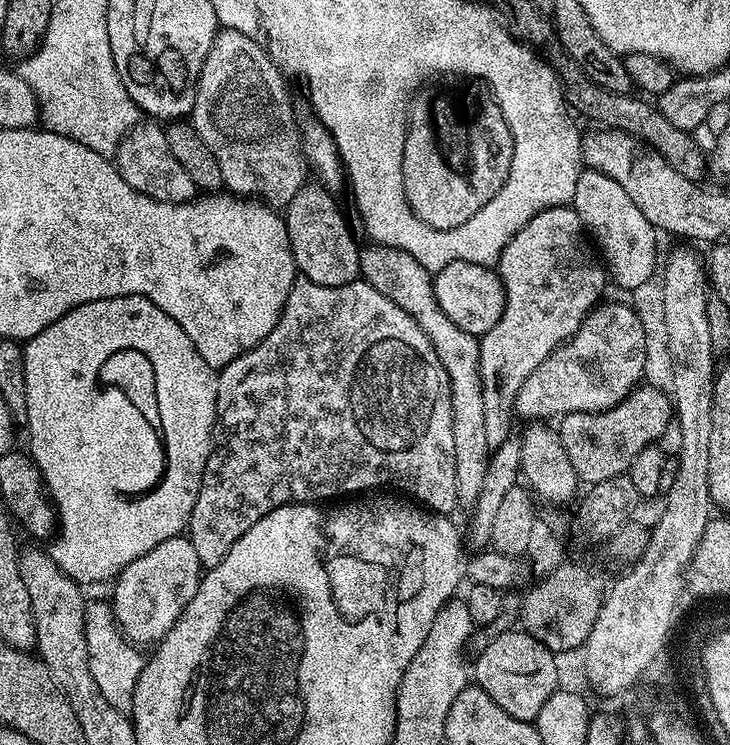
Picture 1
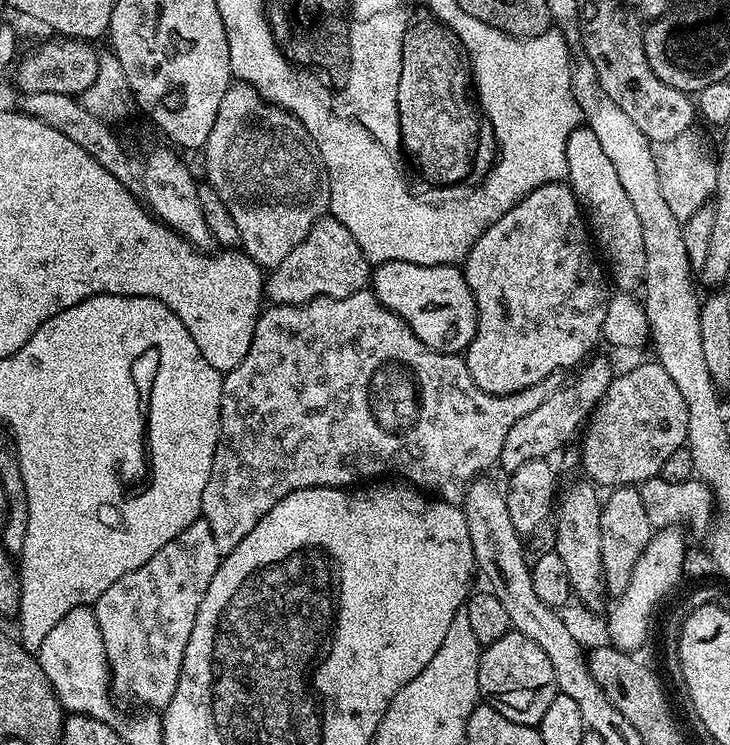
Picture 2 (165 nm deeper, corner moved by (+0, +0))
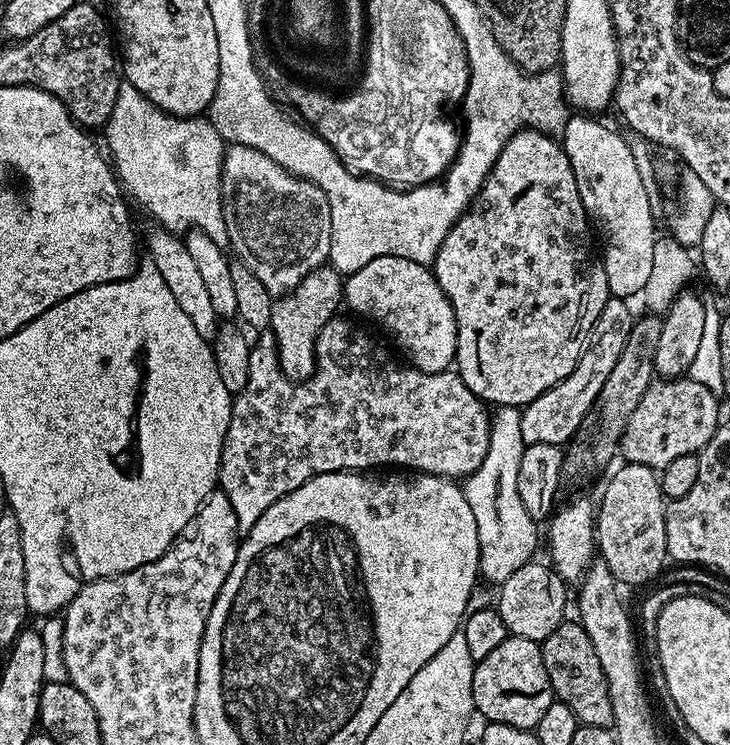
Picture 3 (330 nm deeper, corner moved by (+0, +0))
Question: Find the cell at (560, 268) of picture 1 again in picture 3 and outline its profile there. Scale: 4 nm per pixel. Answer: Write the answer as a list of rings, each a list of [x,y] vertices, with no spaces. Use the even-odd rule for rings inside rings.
[[[535,130],[515,132],[512,135],[502,154],[498,154],[486,182],[480,187],[480,193],[472,199],[472,205],[460,215],[458,222],[454,222],[450,234],[446,234],[434,261],[438,286],[442,286],[446,298],[450,298],[456,315],[455,371],[462,378],[462,382],[466,382],[468,389],[489,406],[504,405],[519,409],[523,405],[534,402],[538,394],[546,394],[550,386],[562,382],[562,378],[569,376],[578,366],[578,358],[593,335],[598,314],[602,314],[606,302],[610,299],[604,261],[597,253],[596,256],[592,253],[594,228],[589,221],[588,211],[582,206],[582,198],[578,194],[578,182],[574,178],[570,158],[566,158],[563,147],[552,140],[555,139],[549,133]]]

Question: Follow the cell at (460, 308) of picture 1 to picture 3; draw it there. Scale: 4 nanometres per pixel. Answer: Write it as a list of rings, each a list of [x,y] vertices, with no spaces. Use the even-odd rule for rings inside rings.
[[[397,256],[374,258],[374,262],[366,262],[362,270],[345,279],[343,303],[349,304],[360,316],[373,316],[412,359],[409,360],[411,367],[423,372],[447,372],[453,367],[456,315],[429,265]]]

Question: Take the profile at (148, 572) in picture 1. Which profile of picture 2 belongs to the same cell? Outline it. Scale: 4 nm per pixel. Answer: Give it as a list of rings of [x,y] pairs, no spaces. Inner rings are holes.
[[[201,518],[195,520],[190,526],[186,526],[186,530],[182,530],[182,534],[178,534],[178,538],[170,538],[170,542],[166,542],[166,546],[162,546],[162,550],[158,550],[158,554],[154,554],[154,558],[150,558],[150,562],[138,566],[138,570],[130,570],[130,574],[122,574],[122,578],[118,578],[118,582],[114,582],[114,586],[110,586],[110,590],[106,590],[106,594],[102,594],[96,599],[94,611],[97,626],[101,628],[101,638],[105,644],[106,658],[111,672],[111,687],[117,693],[118,691],[129,692],[138,703],[149,704],[156,710],[163,710],[170,702],[170,698],[174,698],[174,690],[178,686],[178,674],[182,670],[182,658],[186,654],[186,642],[190,642],[190,630],[194,630],[194,618],[198,618],[198,606],[202,606],[202,598],[206,598],[210,578],[214,578],[221,559],[222,553],[218,550],[218,546],[214,546],[214,536],[210,534],[210,526]]]

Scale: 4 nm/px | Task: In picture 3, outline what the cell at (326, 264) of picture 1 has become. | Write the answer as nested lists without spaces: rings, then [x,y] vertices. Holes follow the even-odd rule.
[[[331,266],[316,268],[308,272],[293,292],[285,292],[272,305],[270,329],[276,339],[276,353],[280,359],[280,369],[288,380],[303,382],[316,372],[316,339],[326,326],[337,315],[336,307],[341,307],[344,299],[345,277]]]

